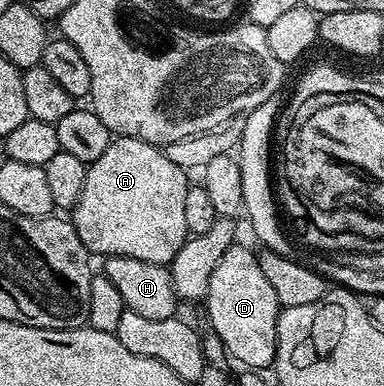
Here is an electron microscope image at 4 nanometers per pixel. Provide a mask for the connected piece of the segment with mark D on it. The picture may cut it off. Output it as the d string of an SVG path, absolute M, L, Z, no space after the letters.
M233 245L226 249L226 253L222 253L222 261L218 261L218 265L214 265L214 273L210 273L210 289L206 300L208 319L212 322L210 329L221 339L227 354L241 363L241 368L271 368L276 361L276 326L282 308L278 297L274 297L270 281L266 281L262 273L259 254L255 250L252 252L248 247L240 246Z

